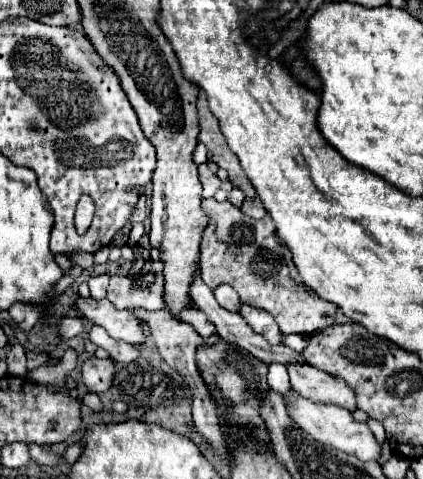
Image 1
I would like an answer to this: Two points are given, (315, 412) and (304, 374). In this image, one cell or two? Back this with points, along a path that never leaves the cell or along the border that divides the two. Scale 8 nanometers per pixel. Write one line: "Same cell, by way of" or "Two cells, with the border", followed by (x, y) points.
Two cells, with the border (293, 390), (296, 390), (302, 397), (305, 397), (310, 401), (338, 405), (338, 407), (344, 407), (344, 409), (349, 409), (352, 412)

